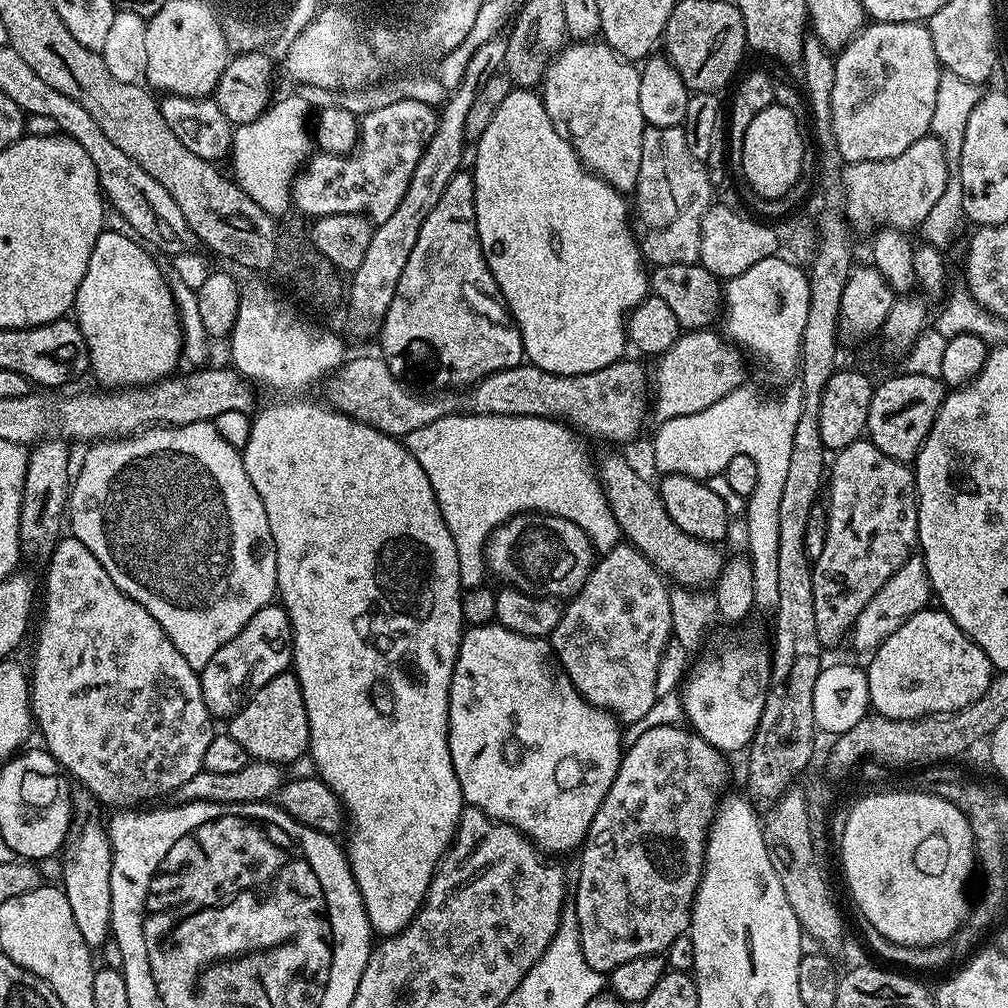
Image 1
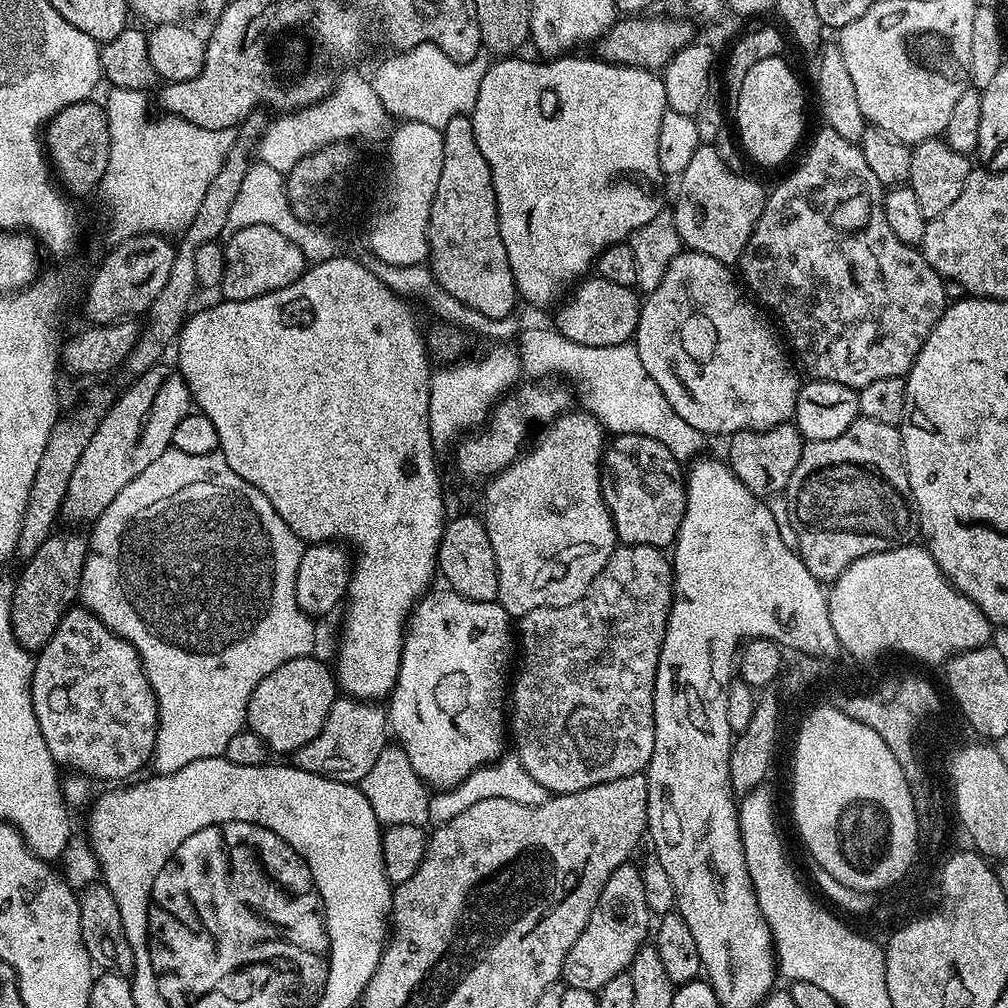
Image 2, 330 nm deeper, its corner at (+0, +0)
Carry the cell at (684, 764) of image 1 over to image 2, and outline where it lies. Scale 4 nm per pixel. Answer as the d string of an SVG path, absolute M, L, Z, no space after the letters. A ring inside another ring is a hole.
M629 862L618 866L618 870L610 874L606 886L602 886L602 894L598 894L590 922L586 922L586 930L578 934L578 942L570 946L560 971L567 987L599 993L600 988L610 982L610 978L626 972L632 965L634 954L645 947L647 940L644 939L647 936L649 939L654 916L648 910L640 868L634 864Z

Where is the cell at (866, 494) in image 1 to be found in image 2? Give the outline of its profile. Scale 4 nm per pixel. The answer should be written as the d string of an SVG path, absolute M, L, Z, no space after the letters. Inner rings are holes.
M865 416L856 419L850 430L838 434L838 438L805 443L798 467L794 474L790 474L786 499L800 561L821 582L836 581L852 562L863 556L911 545L912 535L915 537L918 532L918 517L912 503L900 429L895 424L874 422Z

